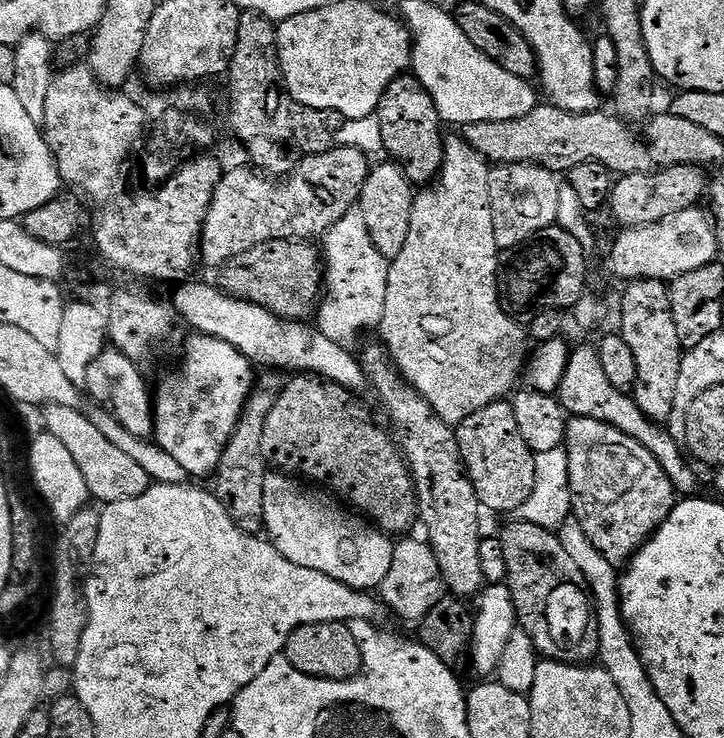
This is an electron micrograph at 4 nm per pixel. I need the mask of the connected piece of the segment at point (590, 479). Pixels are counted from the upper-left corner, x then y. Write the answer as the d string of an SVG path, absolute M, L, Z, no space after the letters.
M578 416L569 419L564 435L563 447L568 454L568 473L570 474L570 494L575 523L582 526L586 538L613 566L624 566L639 552L640 547L666 522L666 518L678 503L676 487L670 478L660 469L660 463L645 448L637 447L633 441L622 435L617 428L598 422L594 418Z

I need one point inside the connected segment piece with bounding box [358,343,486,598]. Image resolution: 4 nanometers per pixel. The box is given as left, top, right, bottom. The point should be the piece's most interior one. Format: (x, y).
(447, 504)

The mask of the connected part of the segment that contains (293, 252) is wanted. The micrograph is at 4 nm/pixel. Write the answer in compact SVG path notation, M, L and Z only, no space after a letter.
M275 240L272 244L264 245L251 258L233 263L227 269L227 287L231 295L246 299L251 304L260 304L283 320L311 321L311 316L313 319L317 315L322 289L326 284L321 253L312 248L315 247L311 243L291 240Z

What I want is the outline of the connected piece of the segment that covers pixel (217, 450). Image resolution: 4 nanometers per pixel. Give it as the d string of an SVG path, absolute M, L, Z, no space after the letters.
M199 334L189 335L184 344L184 361L180 364L180 372L168 377L154 388L154 443L182 470L188 472L189 477L211 477L217 471L224 457L224 451L232 442L240 420L252 399L254 385L252 385L253 361L247 360L234 346L222 342L213 336Z

